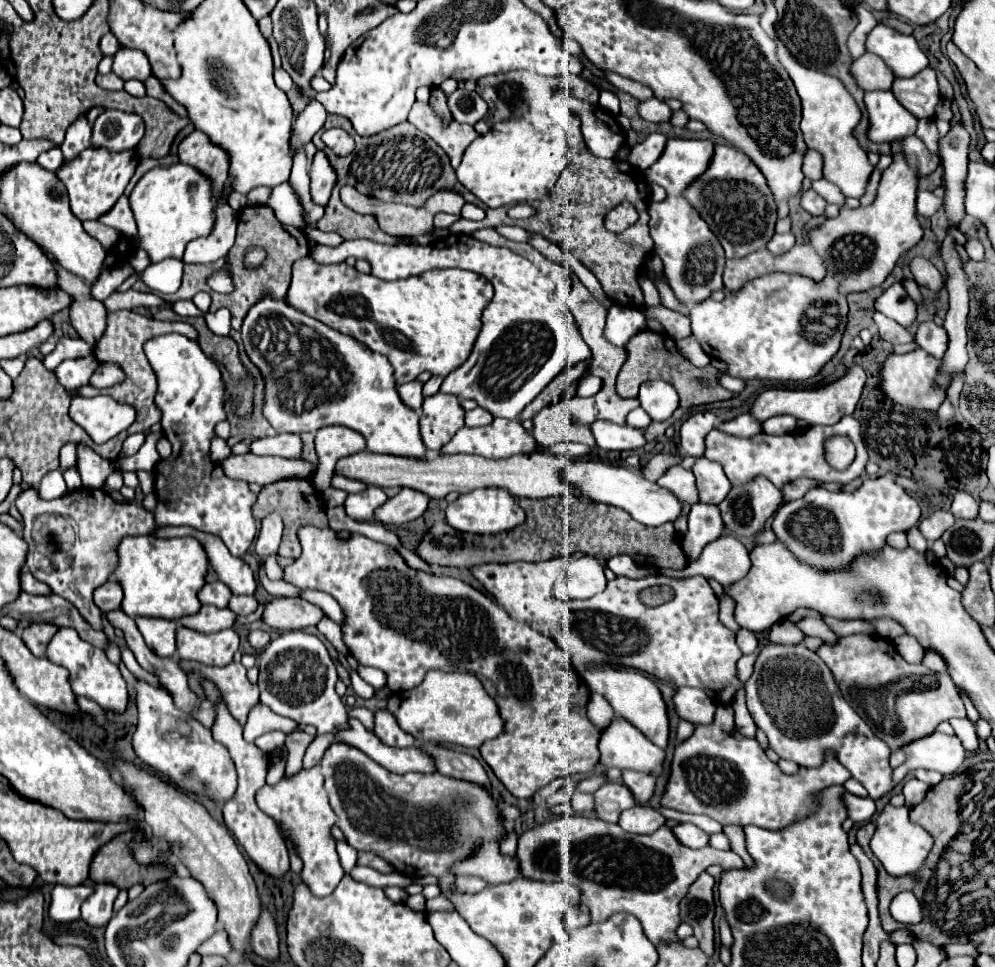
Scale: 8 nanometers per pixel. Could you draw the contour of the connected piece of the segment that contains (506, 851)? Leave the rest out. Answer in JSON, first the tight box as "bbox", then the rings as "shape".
{"bbox":[500,833,516,857],"shape":[[[510,833],[508,839],[502,839],[500,853],[506,855],[506,857],[514,857],[516,855],[516,833]]]}

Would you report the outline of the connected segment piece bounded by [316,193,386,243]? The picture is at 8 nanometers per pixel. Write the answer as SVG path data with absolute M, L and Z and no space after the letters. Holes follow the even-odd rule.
M332 193L328 205L326 205L324 217L316 225L320 231L334 231L340 237L342 235L358 235L358 237L364 237L370 241L384 243L386 233L380 231L376 219L372 219L370 215L358 215L358 213L350 211L348 207L344 207L338 193ZM330 203L332 203L332 207L328 207Z

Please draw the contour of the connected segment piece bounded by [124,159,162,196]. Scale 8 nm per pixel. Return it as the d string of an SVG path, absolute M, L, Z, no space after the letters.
M140 159L140 163L138 163L138 167L136 167L136 173L134 173L134 177L130 179L128 183L128 187L126 187L124 191L124 195L129 196L132 192L132 189L135 187L136 183L140 180L140 177L146 173L146 171L150 171L152 167L156 167L156 165L160 165L162 161L160 159Z

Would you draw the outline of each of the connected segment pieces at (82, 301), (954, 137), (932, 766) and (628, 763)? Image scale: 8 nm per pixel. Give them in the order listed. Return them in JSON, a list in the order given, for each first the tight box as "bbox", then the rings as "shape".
[{"bbox":[56,265,108,345],"shape":[[[56,265],[56,269],[62,275],[60,277],[60,287],[66,293],[74,295],[74,303],[70,307],[72,327],[76,329],[80,339],[84,339],[88,345],[96,345],[106,331],[108,309],[100,301],[90,297],[90,291],[88,291],[88,285],[84,283],[84,279],[64,271],[58,265]]]},{"bbox":[938,125,970,225],"shape":[[[962,125],[950,127],[948,135],[940,139],[938,155],[944,165],[944,207],[952,225],[964,215],[964,175],[968,167],[970,137]]]},{"bbox":[892,733,966,785],"shape":[[[932,733],[916,743],[904,747],[906,763],[893,769],[892,779],[895,785],[904,779],[908,771],[914,769],[928,769],[938,771],[940,775],[954,775],[958,767],[966,759],[966,749],[956,735],[946,733]]]},{"bbox":[598,717,664,771],"shape":[[[616,717],[604,731],[598,743],[600,761],[606,767],[636,769],[636,771],[660,771],[664,751],[644,737],[632,723]]]}]

